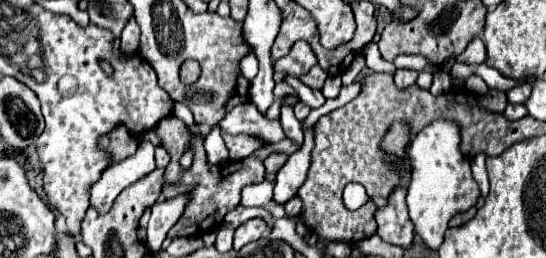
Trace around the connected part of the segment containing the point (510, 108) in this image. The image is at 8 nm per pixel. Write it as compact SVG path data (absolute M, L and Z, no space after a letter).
M508 103L503 115L510 121L521 119L528 115L527 109L523 104L510 104Z

